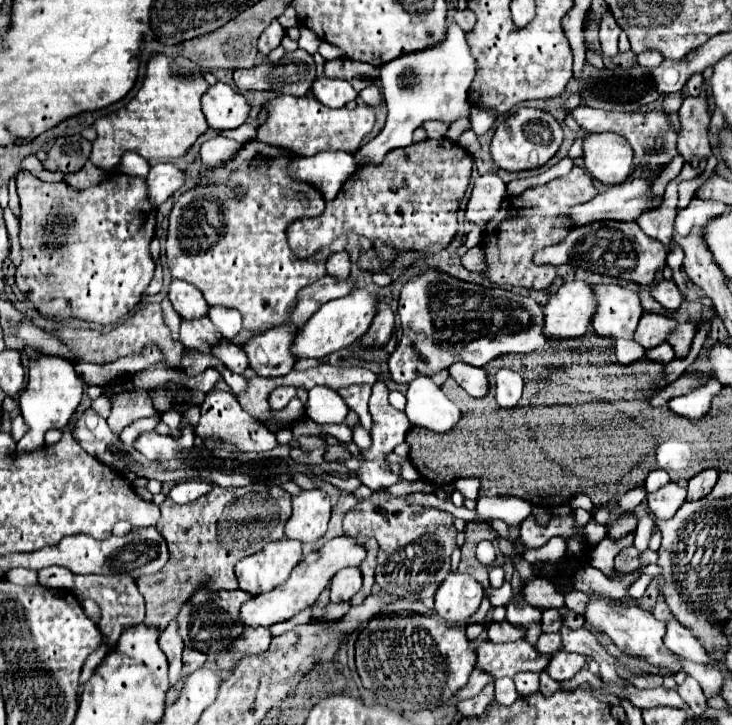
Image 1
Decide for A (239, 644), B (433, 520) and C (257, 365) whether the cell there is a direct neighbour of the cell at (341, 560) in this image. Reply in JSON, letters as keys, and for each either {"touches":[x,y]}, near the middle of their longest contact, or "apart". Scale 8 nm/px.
{"A":{"touches":[257,626]},"B":{"touches":[354,540]},"C":"apart"}

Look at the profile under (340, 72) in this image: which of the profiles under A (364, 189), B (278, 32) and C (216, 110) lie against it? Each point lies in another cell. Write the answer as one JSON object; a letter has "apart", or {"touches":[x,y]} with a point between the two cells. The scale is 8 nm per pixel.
{"A":"apart","B":"apart","C":"apart"}

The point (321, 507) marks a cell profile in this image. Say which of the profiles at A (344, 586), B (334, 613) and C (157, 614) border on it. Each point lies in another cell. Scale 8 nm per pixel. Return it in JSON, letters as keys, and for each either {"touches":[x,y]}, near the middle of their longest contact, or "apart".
{"A":"apart","B":"apart","C":{"touches":[289,518]}}

